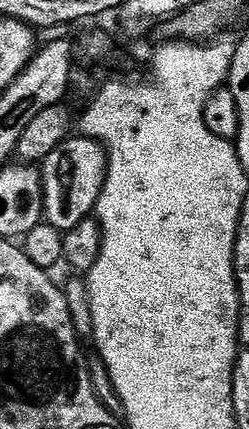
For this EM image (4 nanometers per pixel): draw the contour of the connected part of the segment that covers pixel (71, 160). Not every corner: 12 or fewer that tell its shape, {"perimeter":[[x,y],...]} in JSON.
{"perimeter":[[67,136],[41,163],[44,220],[95,213],[106,179],[96,140]]}

